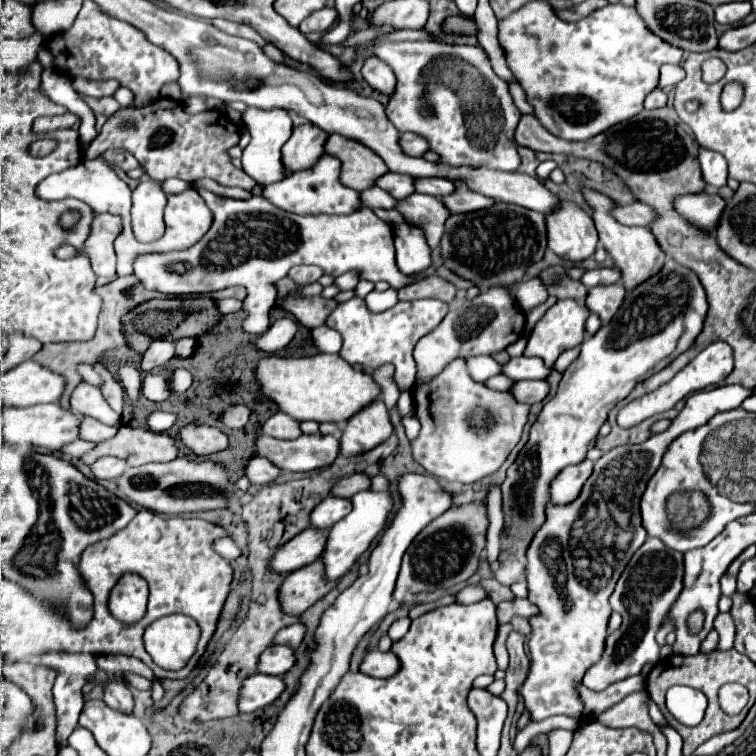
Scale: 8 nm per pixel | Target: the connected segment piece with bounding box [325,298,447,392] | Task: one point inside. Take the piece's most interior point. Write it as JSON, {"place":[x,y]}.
{"place":[389,337]}

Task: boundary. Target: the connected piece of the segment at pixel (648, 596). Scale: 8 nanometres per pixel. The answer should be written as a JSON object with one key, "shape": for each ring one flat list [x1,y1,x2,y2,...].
{"shape":[[647,538,647,542,633,554,627,568,623,570,615,592,611,594,611,608,623,614,623,624,619,630,607,636,605,650,599,662,587,668,583,684,589,690,605,690,613,682,625,680,639,674,645,662,659,660,659,646,655,642,655,632,661,626,673,600,677,600,683,588,683,554,667,548,657,538]]}

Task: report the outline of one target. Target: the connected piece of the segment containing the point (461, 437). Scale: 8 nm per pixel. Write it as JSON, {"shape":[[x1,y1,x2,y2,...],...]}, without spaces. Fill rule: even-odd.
{"shape":[[453,360,441,376,427,386,413,388,421,432,413,440,413,458,431,474,449,482,475,482,493,474,515,448,527,422,529,404,519,404,511,394,495,392,471,380,465,360],[483,412,487,424,477,428,471,418]]}

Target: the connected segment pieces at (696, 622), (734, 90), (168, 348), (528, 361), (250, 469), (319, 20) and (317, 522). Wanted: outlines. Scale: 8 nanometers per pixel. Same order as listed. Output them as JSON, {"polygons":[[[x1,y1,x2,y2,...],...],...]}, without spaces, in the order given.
{"polygons":[[[701,610,691,613,687,619,689,631,696,634,701,631,704,623,705,615]],[[729,84,727,88,723,88,723,106,727,110,735,108,737,104,741,104,741,100,743,100,743,92,741,92,739,84]],[[155,340,149,344,149,350,145,350,143,354,143,360,141,360,141,368,145,372,157,368,157,366,163,366,167,360,171,360,175,354,175,348,171,342,167,340]],[[511,358,507,364,503,364,501,374,511,380,545,380,553,368,545,368,541,358]],[[253,456,249,460,249,464,245,466,245,476,249,478,251,486,261,486,261,484,275,482,277,476,279,476,279,472,281,470,277,466,273,466,269,460,259,458,259,456]],[[323,8,323,10,317,10,313,12,309,18,305,18,305,22,299,26,299,30,303,34,309,34,309,32,325,32,329,30,335,20,337,20,337,10,335,8]],[[327,496,323,502,319,502,313,512,309,514,309,526,329,530,333,524,337,524,341,518,345,518,351,512,349,500,341,500,335,496]]]}

